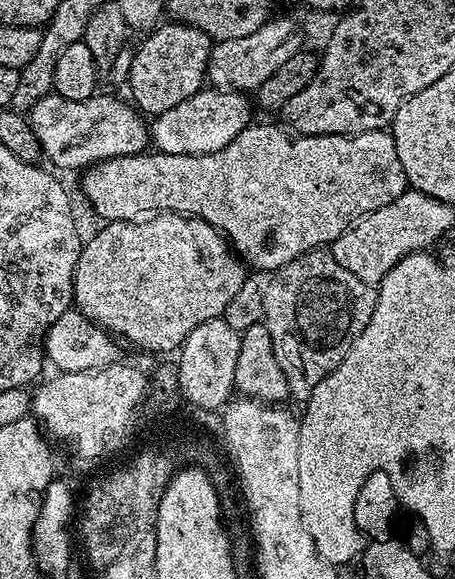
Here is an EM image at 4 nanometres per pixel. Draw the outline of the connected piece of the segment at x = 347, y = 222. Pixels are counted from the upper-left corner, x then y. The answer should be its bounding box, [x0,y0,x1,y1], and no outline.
[80,124,409,272]

